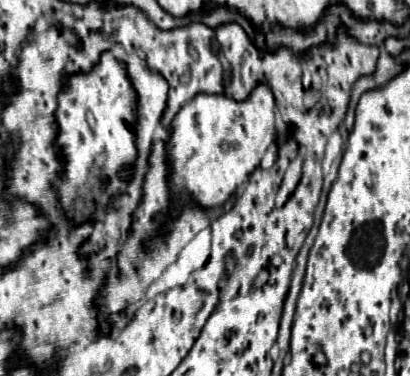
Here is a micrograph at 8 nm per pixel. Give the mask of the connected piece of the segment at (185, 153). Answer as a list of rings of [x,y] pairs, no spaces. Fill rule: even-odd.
[[[259,81],[245,101],[235,101],[223,93],[195,95],[177,113],[167,143],[171,161],[169,183],[179,203],[191,199],[201,207],[223,205],[245,185],[249,173],[259,167],[265,151],[275,143],[275,135],[275,97],[267,81]]]

